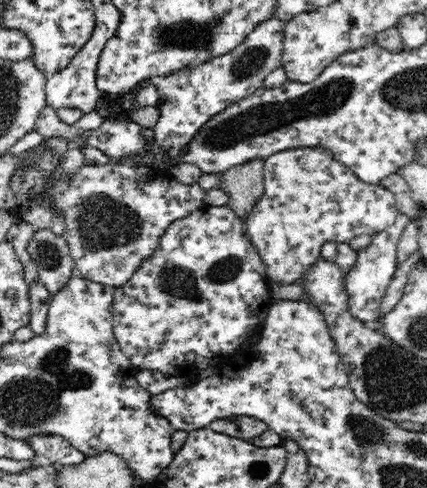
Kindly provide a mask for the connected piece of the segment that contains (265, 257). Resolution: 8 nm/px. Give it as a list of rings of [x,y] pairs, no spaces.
[[[314,146],[304,148],[292,148],[286,149],[282,152],[275,152],[274,154],[263,159],[263,174],[265,175],[265,190],[258,202],[254,204],[252,212],[248,214],[248,218],[244,221],[247,231],[247,236],[252,241],[252,244],[257,248],[262,262],[265,266],[265,274],[272,282],[275,282],[277,286],[285,286],[285,284],[300,283],[301,278],[305,275],[306,269],[313,265],[321,257],[321,248],[325,242],[349,242],[355,236],[362,234],[373,235],[382,232],[385,228],[388,228],[391,224],[394,224],[397,216],[400,213],[400,207],[398,201],[394,198],[394,195],[390,190],[386,190],[379,184],[370,185],[368,183],[357,180],[351,176],[350,170],[346,166],[341,166],[340,163],[332,156],[332,153],[325,148]]]

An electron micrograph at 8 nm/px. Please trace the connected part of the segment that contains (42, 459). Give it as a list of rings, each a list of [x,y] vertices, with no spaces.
[[[58,435],[32,436],[27,441],[34,450],[37,463],[78,465],[84,463],[87,458]]]

